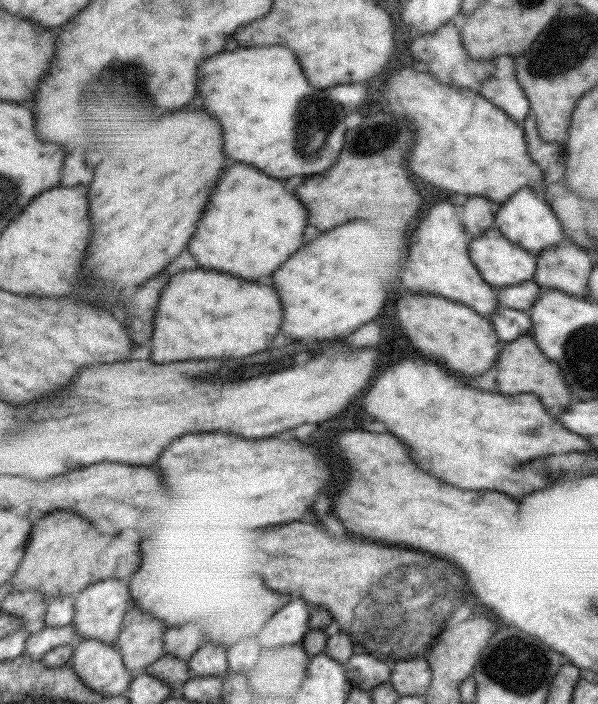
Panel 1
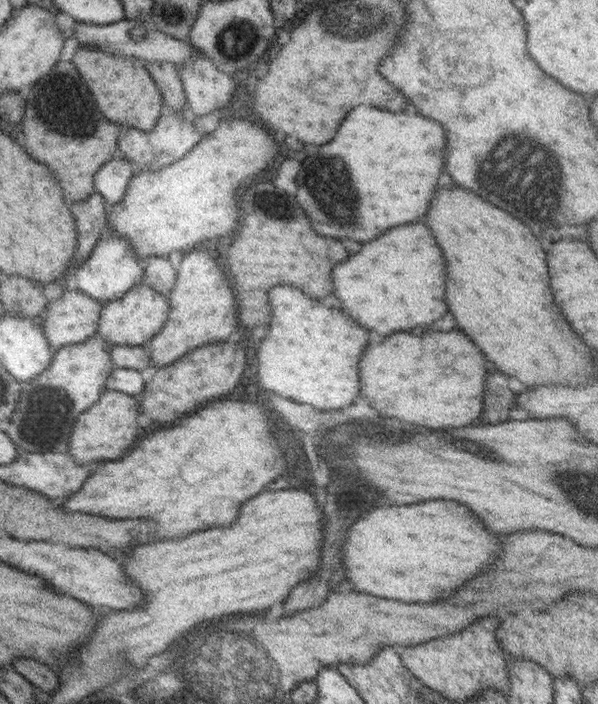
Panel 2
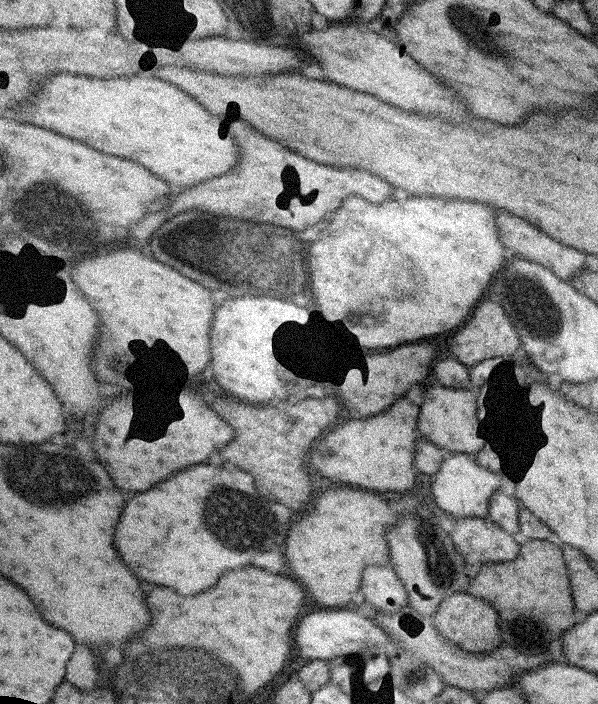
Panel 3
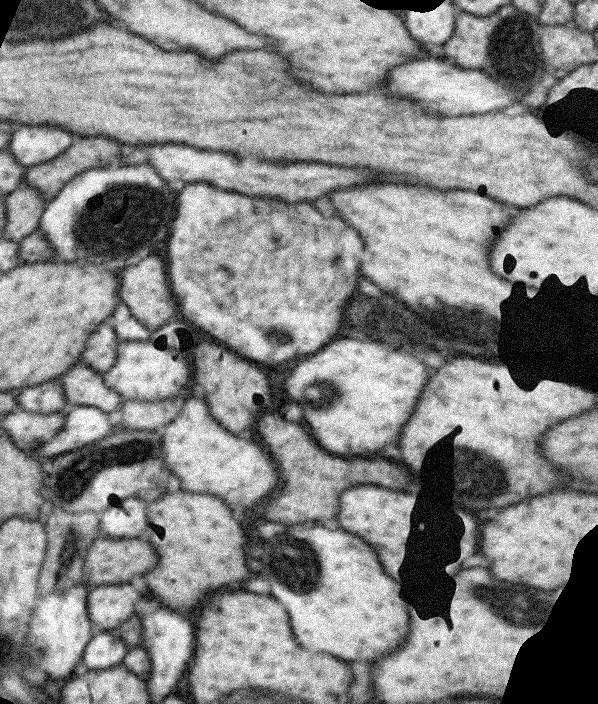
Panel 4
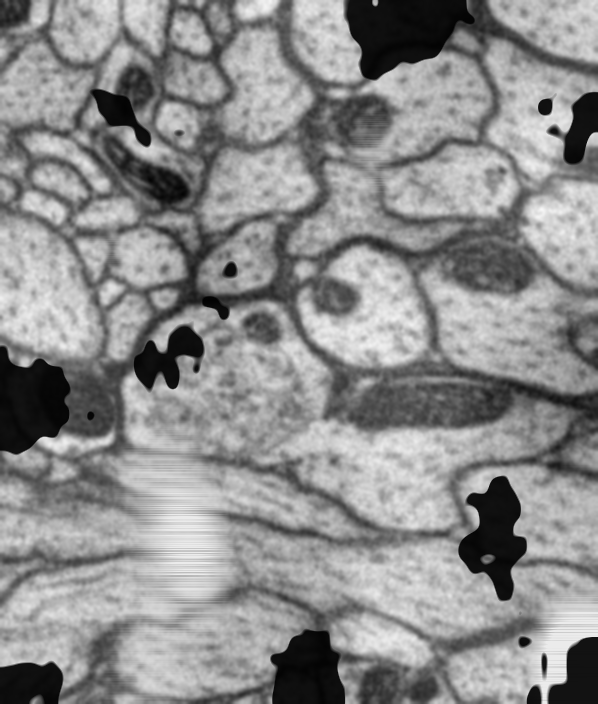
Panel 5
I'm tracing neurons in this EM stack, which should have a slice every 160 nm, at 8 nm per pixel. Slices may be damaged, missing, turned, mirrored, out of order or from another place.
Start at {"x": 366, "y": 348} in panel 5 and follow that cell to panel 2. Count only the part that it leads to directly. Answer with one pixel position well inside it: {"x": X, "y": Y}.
{"x": 312, "y": 356}

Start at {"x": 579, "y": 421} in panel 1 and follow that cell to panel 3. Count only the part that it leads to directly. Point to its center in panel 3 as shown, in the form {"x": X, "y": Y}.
{"x": 525, "y": 241}

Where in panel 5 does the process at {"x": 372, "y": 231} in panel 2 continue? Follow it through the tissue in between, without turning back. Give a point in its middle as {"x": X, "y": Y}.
{"x": 418, "y": 97}

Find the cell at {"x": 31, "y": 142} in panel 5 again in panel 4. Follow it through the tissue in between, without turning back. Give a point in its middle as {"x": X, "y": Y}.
{"x": 84, "y": 425}

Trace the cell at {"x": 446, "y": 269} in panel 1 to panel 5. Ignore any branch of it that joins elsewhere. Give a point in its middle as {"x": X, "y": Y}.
{"x": 242, "y": 184}

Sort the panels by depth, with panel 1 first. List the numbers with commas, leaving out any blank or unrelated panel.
1, 2, 3, 4, 5

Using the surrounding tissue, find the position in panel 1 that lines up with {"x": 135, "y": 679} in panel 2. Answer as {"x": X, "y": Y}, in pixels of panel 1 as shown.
{"x": 491, "y": 615}

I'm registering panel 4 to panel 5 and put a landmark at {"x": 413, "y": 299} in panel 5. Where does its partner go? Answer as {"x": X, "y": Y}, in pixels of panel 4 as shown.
{"x": 416, "y": 420}

